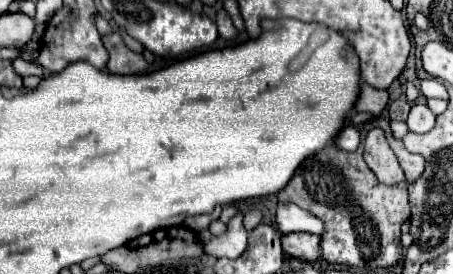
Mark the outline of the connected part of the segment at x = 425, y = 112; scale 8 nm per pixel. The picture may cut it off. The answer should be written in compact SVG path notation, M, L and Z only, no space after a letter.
M415 104L411 108L409 120L407 120L409 132L425 134L425 132L429 132L433 128L433 124L435 124L435 114L425 104Z

